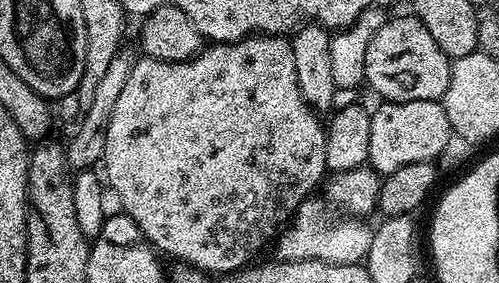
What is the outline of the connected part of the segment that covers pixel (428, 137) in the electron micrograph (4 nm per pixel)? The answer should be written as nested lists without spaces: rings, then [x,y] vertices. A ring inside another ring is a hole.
[[[415,100],[414,102],[384,102],[379,105],[380,109],[372,112],[372,121],[370,122],[370,150],[368,151],[368,164],[373,172],[381,177],[390,175],[394,170],[402,170],[402,166],[410,166],[410,162],[432,162],[448,148],[448,143],[454,140],[454,133],[450,126],[450,118],[446,118],[446,110],[440,100]]]

